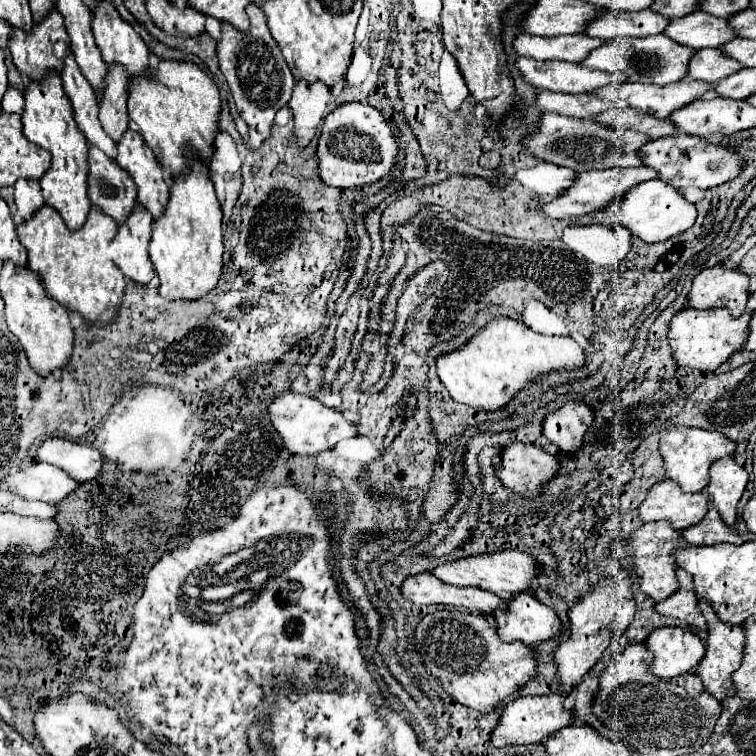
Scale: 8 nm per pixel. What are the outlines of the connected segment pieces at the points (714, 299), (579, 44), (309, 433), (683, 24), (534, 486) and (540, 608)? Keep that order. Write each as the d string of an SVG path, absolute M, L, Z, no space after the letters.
M713 266L695 276L691 288L691 308L727 308L733 316L745 312L749 300L749 276L741 270Z
M521 34L515 40L515 50L519 56L529 56L539 61L557 60L579 64L587 54L595 48L599 48L603 40L591 38L587 34L571 34L571 36L555 36L555 38L543 38L543 36L531 36Z
M285 392L271 402L269 412L271 412L273 426L277 428L277 432L281 434L281 438L285 442L285 448L289 452L297 452L297 454L317 456L319 452L331 450L339 440L353 438L359 434L359 428L355 422L345 420L339 410L327 408L315 396L309 396L309 394Z
M695 12L685 18L675 18L669 22L663 34L693 50L719 48L737 38L727 20L715 18L707 12Z
M513 442L509 448L505 448L505 454L501 454L501 468L495 472L515 494L535 500L557 476L559 462L543 448Z
M523 592L509 600L509 610L497 610L497 632L503 642L523 642L531 648L561 636L561 620L535 596Z

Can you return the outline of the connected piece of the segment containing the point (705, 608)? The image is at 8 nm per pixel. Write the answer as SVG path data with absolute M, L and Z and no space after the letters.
M699 600L699 608L707 620L707 626L709 626L709 632L707 632L707 640L705 640L705 658L701 660L699 668L697 668L697 674L699 678L703 680L703 686L705 690L715 696L719 702L723 702L725 698L729 696L735 696L737 690L735 690L735 684L731 682L731 674L741 666L741 660L743 660L743 626L729 626L729 624L723 624L719 622L715 610L711 610L711 606L705 602L705 600Z

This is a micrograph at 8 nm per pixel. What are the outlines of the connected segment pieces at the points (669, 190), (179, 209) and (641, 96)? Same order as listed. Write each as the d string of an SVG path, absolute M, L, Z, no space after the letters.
M649 180L635 188L631 188L625 194L625 200L619 202L613 208L583 216L577 220L577 224L621 224L633 232L633 236L645 240L645 242L663 242L667 238L673 238L675 234L683 234L683 230L689 230L695 224L697 208L689 200L685 200L679 190L675 190L671 184L661 180Z
M193 160L191 172L173 180L167 210L153 224L149 258L159 276L159 294L165 300L199 300L217 286L223 270L221 218L209 170L201 160Z
M681 80L669 86L643 86L637 82L625 82L621 86L607 86L593 94L609 100L621 98L629 102L631 108L643 110L645 114L655 114L655 118L669 118L671 112L687 106L689 102L695 102L711 88L711 84L697 80Z

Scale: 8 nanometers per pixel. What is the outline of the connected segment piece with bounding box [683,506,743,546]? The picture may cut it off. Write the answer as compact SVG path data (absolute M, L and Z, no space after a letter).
M711 506L709 514L697 526L683 530L683 538L693 546L713 546L713 544L743 544L741 536L735 534L721 518L719 512Z

